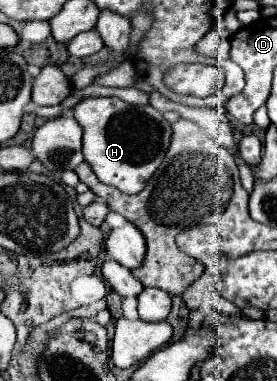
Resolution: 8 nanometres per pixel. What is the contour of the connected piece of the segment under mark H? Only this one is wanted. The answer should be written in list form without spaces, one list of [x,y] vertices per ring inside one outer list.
[[[88,97],[74,105],[72,115],[84,129],[82,153],[98,179],[122,193],[140,193],[170,145],[172,127],[162,113],[150,105],[124,103],[118,97]]]

